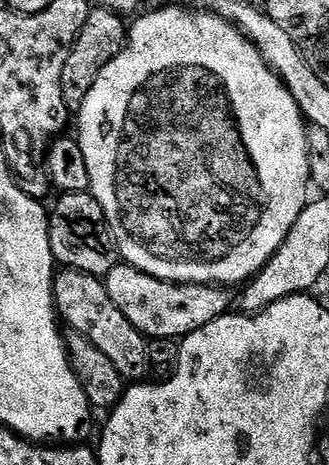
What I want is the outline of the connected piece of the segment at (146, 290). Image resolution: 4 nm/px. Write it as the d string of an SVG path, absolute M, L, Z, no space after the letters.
M119 261L106 276L104 282L112 305L132 321L132 325L147 340L185 337L196 329L216 321L231 310L230 295L225 286L209 283L169 283L152 277L140 269Z

